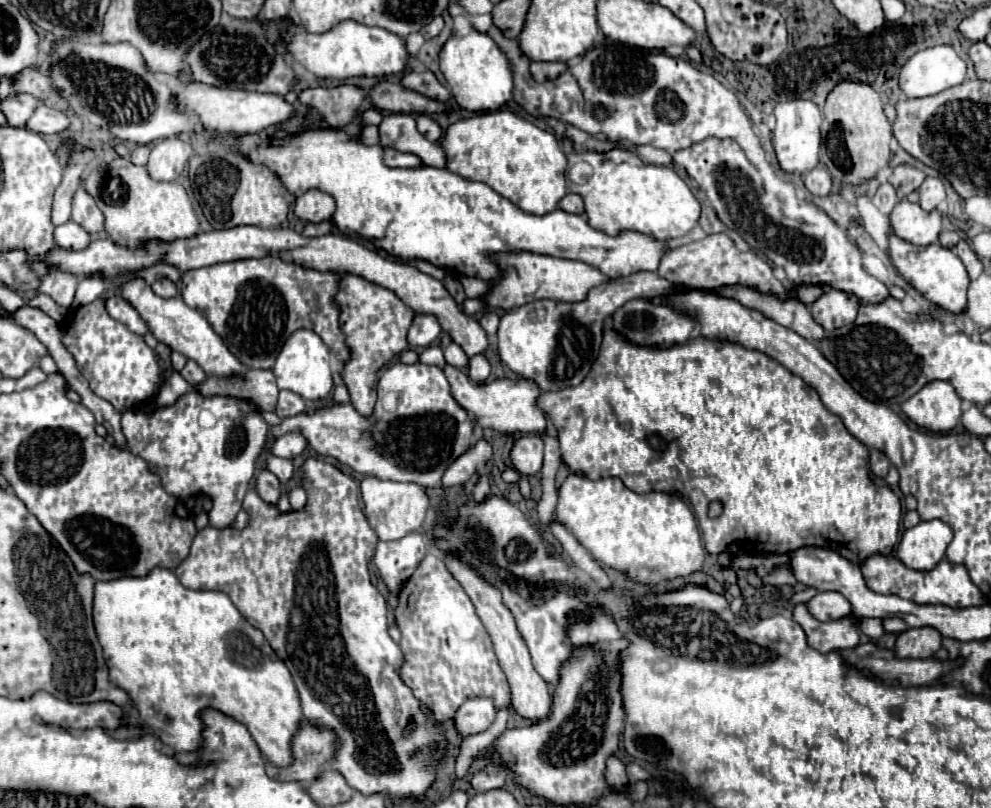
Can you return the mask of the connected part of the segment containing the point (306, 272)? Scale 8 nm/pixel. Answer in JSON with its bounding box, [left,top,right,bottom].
[181,257,351,369]

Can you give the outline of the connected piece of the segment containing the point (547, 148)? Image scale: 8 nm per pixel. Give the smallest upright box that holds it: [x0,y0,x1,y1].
[441,110,567,215]

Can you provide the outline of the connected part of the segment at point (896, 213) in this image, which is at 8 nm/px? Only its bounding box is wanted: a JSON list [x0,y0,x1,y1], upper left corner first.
[889,199,941,245]

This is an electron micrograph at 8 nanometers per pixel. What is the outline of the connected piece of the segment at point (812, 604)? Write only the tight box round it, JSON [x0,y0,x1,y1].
[807,591,851,621]

